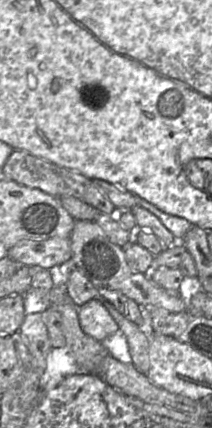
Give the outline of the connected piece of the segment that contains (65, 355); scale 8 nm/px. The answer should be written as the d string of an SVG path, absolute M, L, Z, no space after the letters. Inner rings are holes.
M67 347L54 348L46 358L46 369L40 381L40 391L48 392L65 377L80 373L79 367Z

